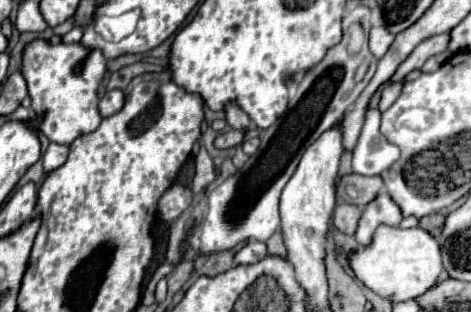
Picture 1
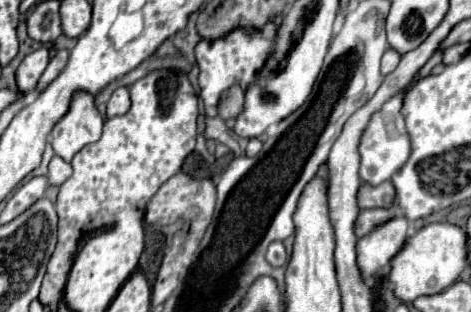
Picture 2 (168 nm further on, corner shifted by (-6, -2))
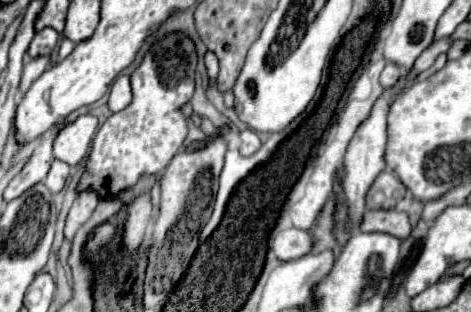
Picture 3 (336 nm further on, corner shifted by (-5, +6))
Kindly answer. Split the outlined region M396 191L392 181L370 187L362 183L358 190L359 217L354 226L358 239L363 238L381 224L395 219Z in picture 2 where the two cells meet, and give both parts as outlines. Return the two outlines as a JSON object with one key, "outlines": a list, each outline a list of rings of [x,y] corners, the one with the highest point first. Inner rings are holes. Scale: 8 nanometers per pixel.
{"outlines":[[[[392,181],[370,187],[362,183],[358,190],[358,206],[360,210],[372,208],[395,208],[396,191]]],[[[372,208],[360,210],[359,217],[357,218],[354,226],[355,235],[358,239],[363,238],[374,231],[374,228],[378,228],[381,224],[389,222],[391,219],[395,219],[398,214],[395,208]]]]}

